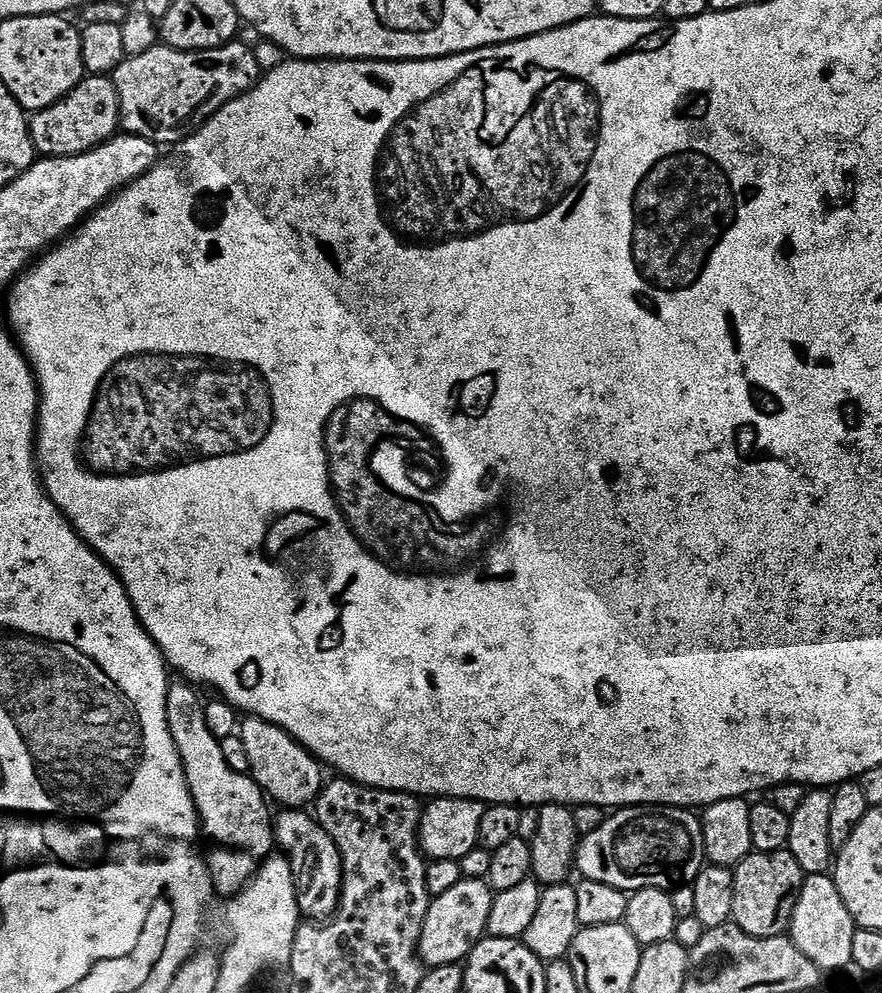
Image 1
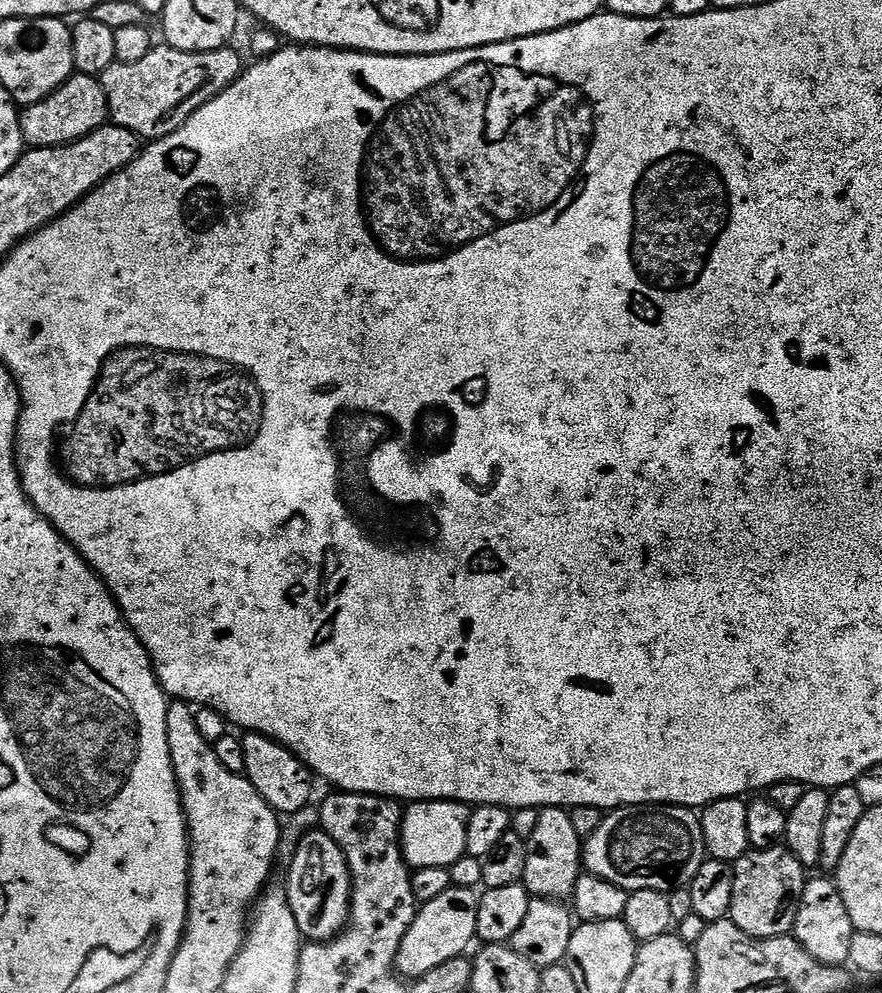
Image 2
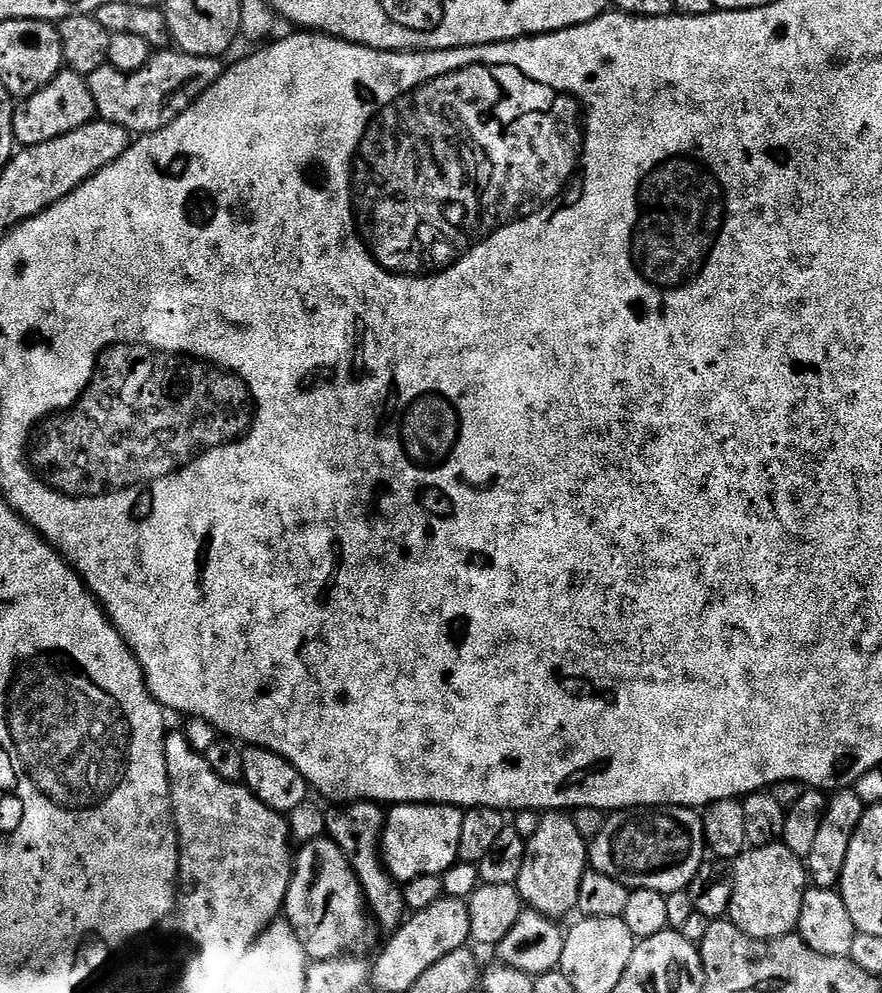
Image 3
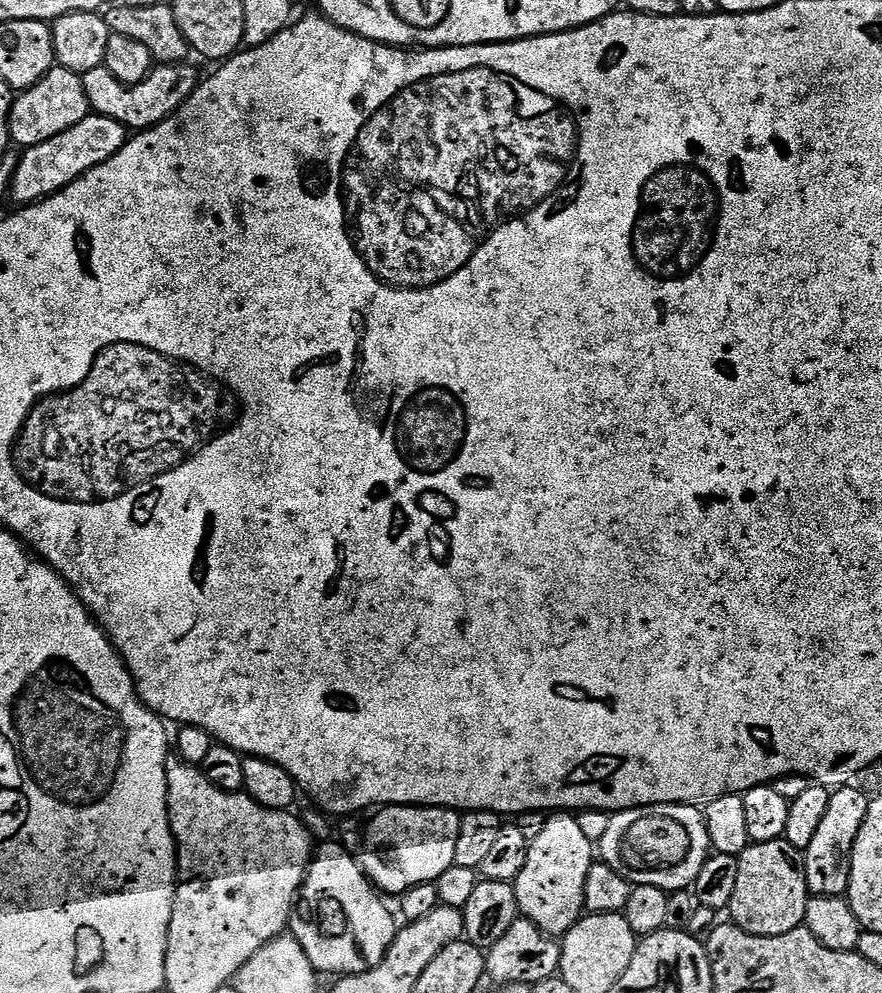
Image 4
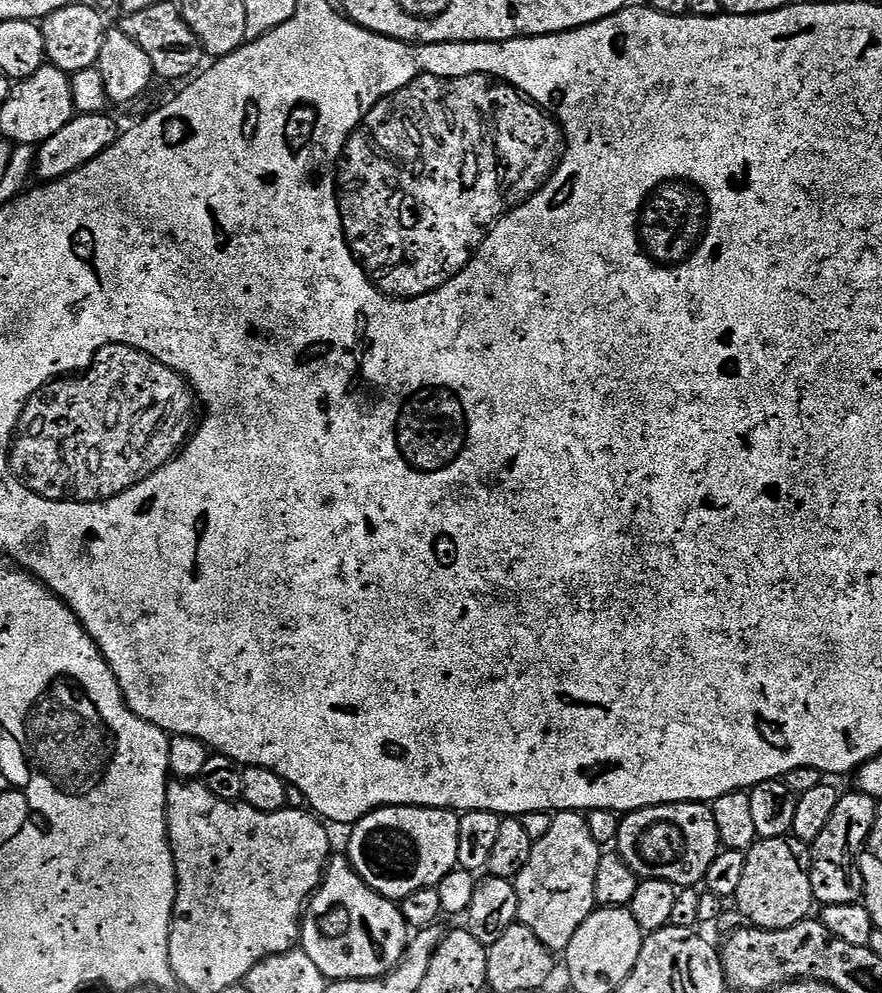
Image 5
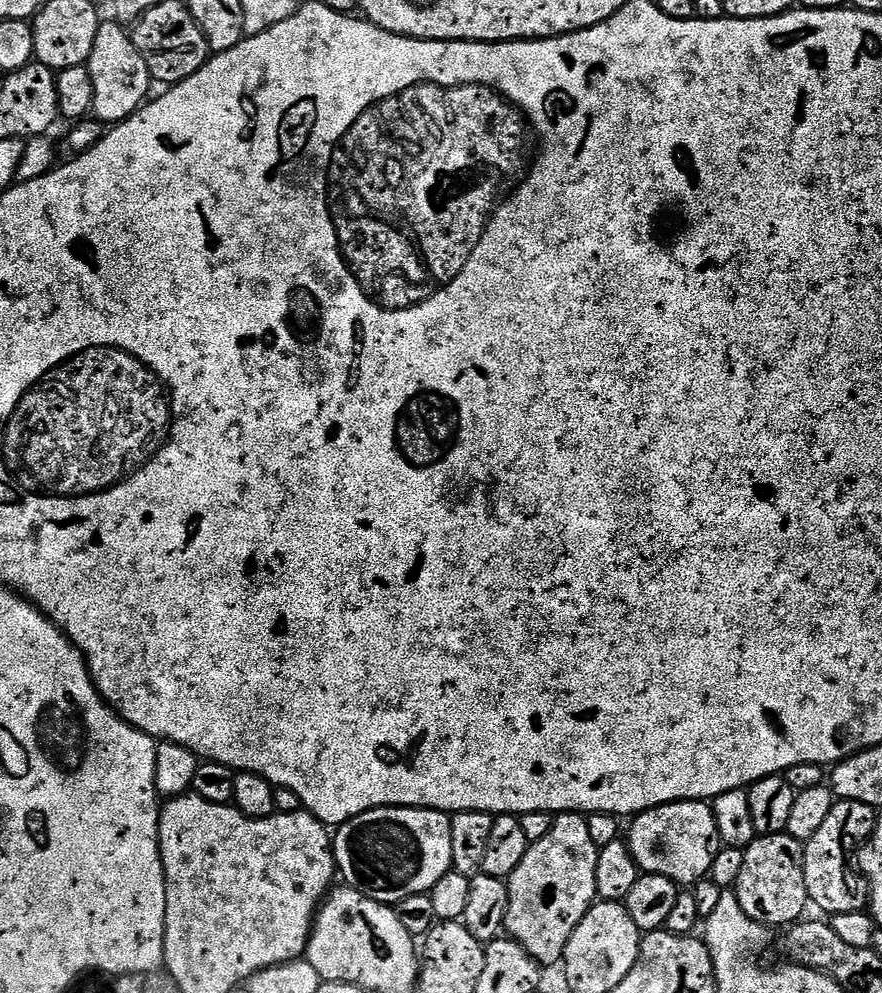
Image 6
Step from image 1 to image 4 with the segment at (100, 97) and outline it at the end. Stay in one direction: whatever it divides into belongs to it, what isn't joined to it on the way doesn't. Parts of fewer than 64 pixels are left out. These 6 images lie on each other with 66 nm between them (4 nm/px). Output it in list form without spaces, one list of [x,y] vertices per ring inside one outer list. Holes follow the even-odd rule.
[[[57,66],[13,99],[8,115],[8,134],[13,145],[20,144],[21,149],[33,148],[38,142],[47,142],[62,134],[62,130],[70,130],[70,126],[78,126],[78,122],[89,114],[83,75]]]

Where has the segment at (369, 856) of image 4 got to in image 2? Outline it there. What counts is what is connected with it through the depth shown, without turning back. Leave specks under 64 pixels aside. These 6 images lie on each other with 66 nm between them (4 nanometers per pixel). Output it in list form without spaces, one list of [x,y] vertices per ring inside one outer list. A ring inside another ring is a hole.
[[[417,800],[404,808],[404,821],[400,827],[400,845],[404,861],[409,868],[439,868],[450,869],[452,864],[458,862],[466,855],[466,828],[470,822],[472,808],[467,804],[459,804],[457,800]]]

